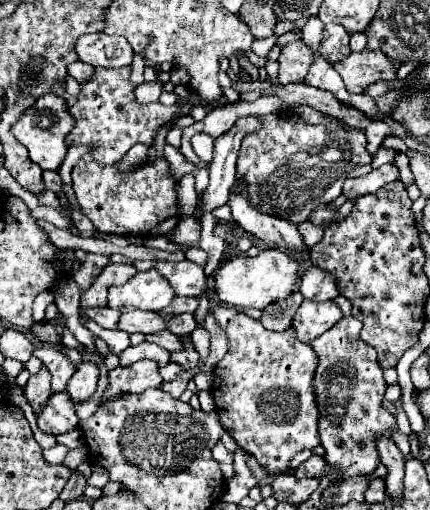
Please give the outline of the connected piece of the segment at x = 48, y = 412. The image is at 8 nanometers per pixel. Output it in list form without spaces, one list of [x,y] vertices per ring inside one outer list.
[[[67,392],[51,394],[47,400],[43,412],[37,416],[37,424],[45,434],[61,434],[75,430],[79,426],[79,420],[75,416],[75,404],[71,402]]]

